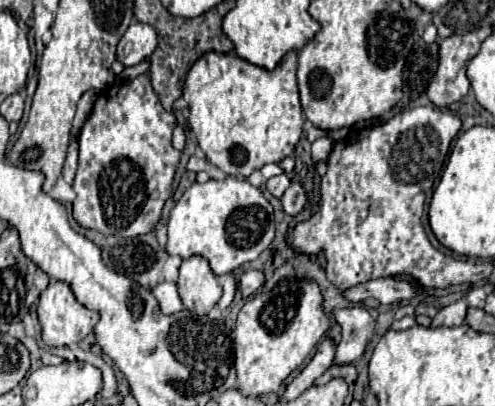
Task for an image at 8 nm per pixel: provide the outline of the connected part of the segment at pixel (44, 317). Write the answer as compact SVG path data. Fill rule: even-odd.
M50 282L48 288L40 294L38 300L38 320L42 326L42 340L48 346L68 346L84 340L96 326L98 314L84 308L72 294L70 286L66 282Z

